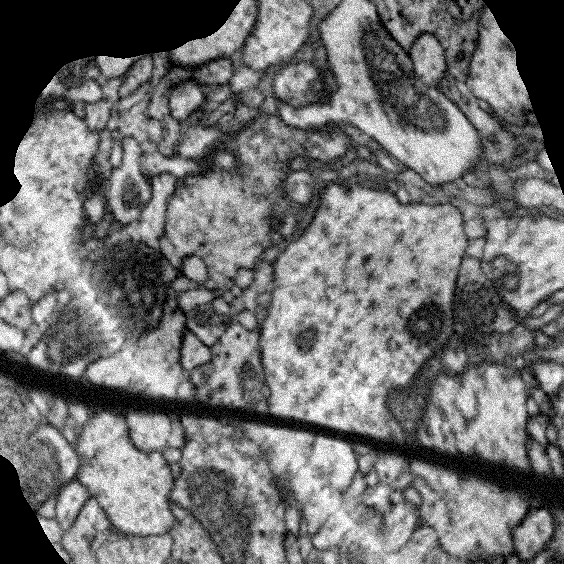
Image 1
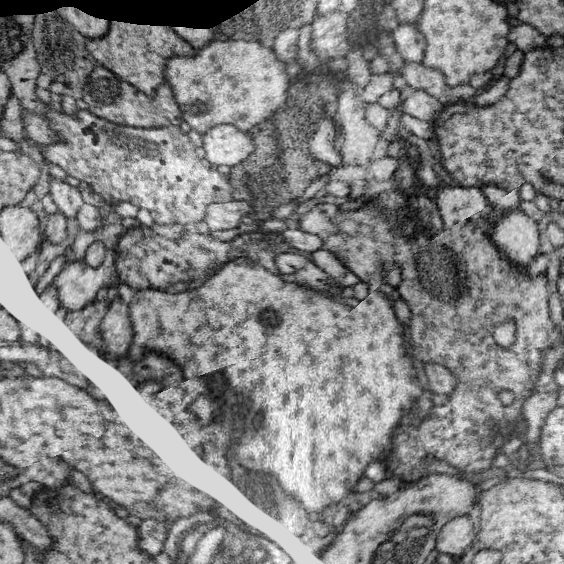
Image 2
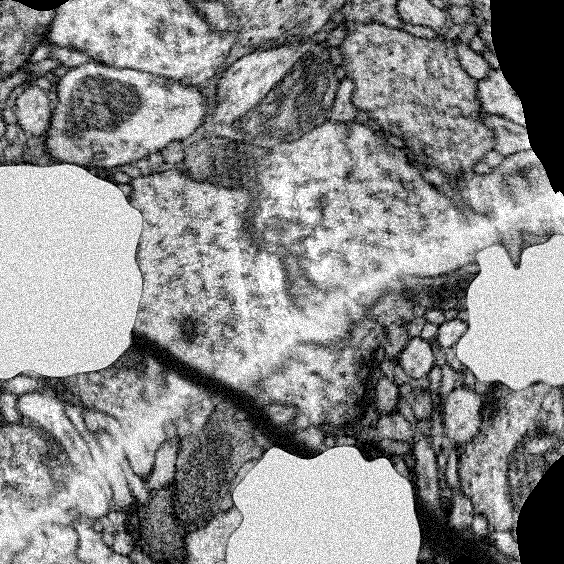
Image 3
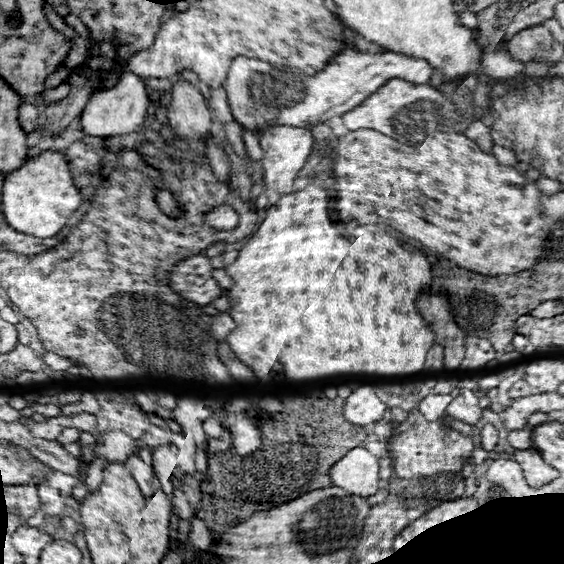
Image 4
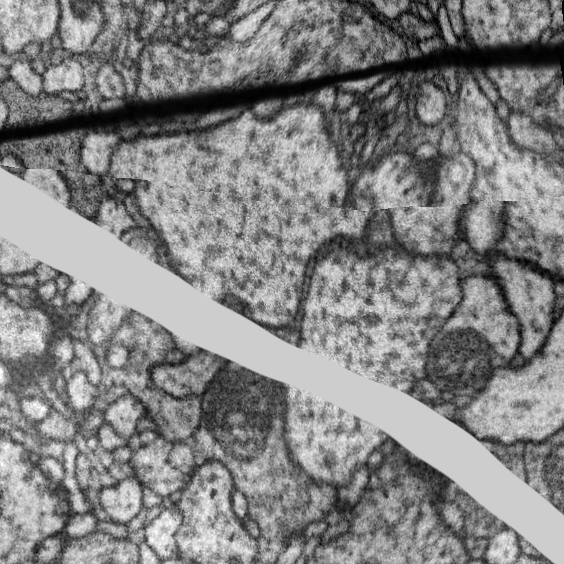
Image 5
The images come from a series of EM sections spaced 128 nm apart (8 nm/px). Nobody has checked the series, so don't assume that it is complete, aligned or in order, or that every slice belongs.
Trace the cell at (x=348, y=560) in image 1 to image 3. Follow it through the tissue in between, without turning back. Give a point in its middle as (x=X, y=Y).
(x=461, y=414)

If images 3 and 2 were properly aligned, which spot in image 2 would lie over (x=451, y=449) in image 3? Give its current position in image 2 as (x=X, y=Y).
(x=31, y=195)

